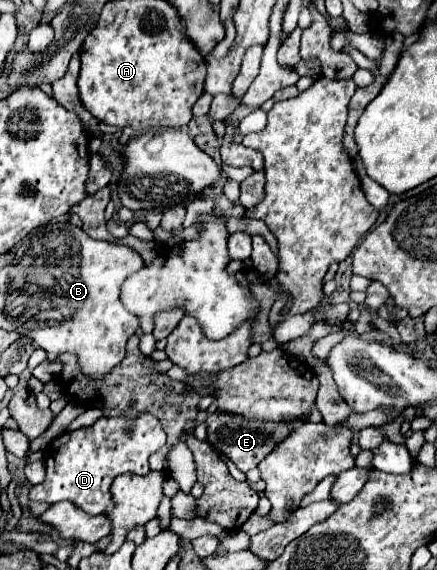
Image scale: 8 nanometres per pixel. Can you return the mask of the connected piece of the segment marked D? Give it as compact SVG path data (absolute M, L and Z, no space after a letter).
M142 414L132 432L126 432L128 418L100 418L90 428L64 432L46 448L46 478L42 484L30 486L28 498L34 502L56 504L62 500L72 502L84 512L96 516L112 510L110 484L116 476L132 472L144 476L150 472L148 456L166 444L166 434L152 414Z

